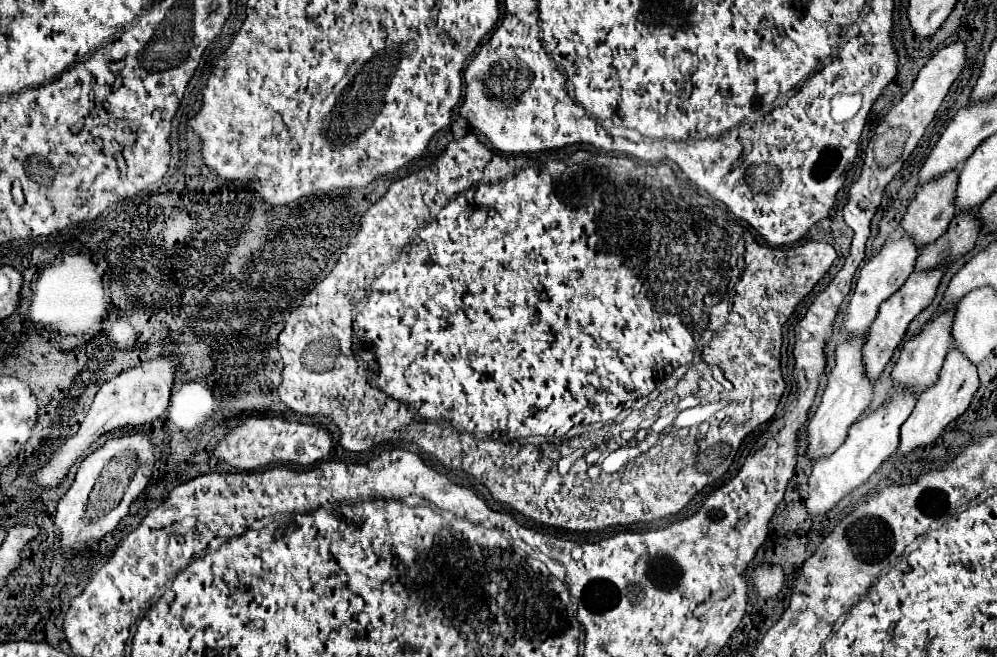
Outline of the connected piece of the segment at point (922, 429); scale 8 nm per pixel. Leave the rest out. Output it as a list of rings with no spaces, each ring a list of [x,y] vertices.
[[[955,348],[949,350],[937,384],[921,394],[921,398],[915,404],[915,410],[903,422],[903,426],[901,426],[901,442],[899,442],[897,454],[905,456],[905,454],[909,454],[909,452],[913,452],[917,448],[925,448],[925,446],[933,444],[941,436],[945,426],[967,410],[967,406],[969,406],[971,398],[975,396],[977,388],[979,388],[977,368],[967,358],[963,358],[963,354],[959,350],[955,350]]]

